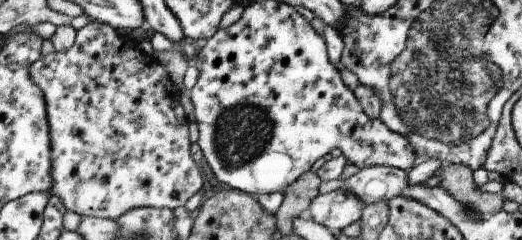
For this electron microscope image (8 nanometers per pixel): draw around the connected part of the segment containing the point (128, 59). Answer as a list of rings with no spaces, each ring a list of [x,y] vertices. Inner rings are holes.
[[[89,20],[77,31],[77,40],[74,47],[65,52],[50,52],[42,56],[31,68],[33,80],[45,91],[45,98],[49,111],[49,124],[53,135],[53,176],[55,184],[50,191],[52,195],[60,197],[68,211],[79,213],[86,218],[108,218],[119,220],[125,213],[136,207],[168,207],[168,209],[181,208],[190,201],[192,195],[202,191],[204,177],[192,159],[190,153],[190,115],[180,99],[181,91],[178,89],[173,77],[166,66],[154,55],[146,55],[139,49],[140,42],[128,35],[118,35],[114,26],[105,24],[100,20]]]

